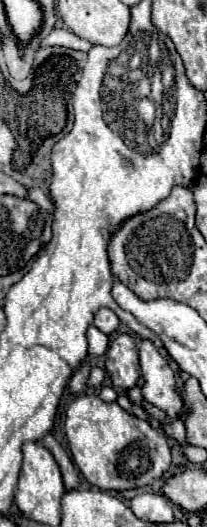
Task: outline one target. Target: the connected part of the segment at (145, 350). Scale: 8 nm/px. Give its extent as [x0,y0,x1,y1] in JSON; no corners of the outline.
[139,339,183,417]

